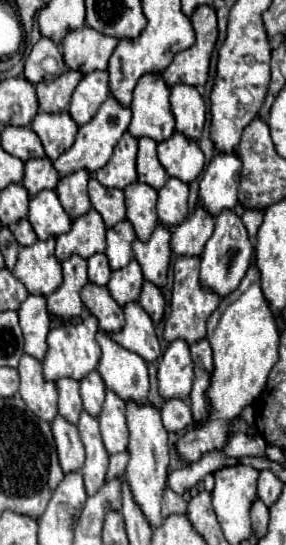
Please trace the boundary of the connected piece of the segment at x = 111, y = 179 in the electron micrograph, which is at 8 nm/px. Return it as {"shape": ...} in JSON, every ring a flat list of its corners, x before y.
{"shape":[[125,132,121,140,115,146,115,152,105,168,101,168,95,178,105,188,119,188,125,190,127,184,137,182,137,170,135,170,135,156,137,156,137,140]]}

